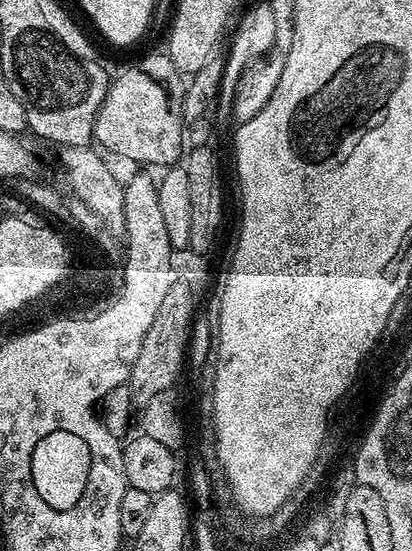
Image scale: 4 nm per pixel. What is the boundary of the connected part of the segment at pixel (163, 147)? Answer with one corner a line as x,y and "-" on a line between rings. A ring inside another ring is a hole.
164,52
148,54
137,66
122,71
117,78
115,75
109,81
106,100
96,117
95,141
100,141
106,149
113,150
118,157
129,158
132,162
145,162
148,166
160,166
159,168
177,165
186,146
186,121
183,114
186,86
183,81
180,83
180,78
182,79
182,72

